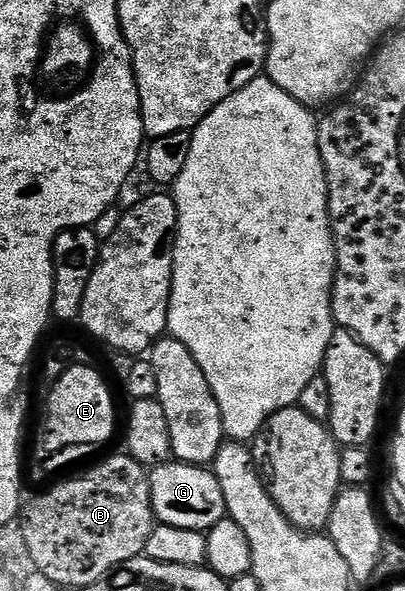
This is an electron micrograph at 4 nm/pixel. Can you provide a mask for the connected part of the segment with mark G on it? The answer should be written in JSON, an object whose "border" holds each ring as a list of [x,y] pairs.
{"border":[[[172,461],[160,467],[150,468],[149,478],[151,504],[156,520],[162,526],[206,533],[213,525],[228,518],[225,493],[221,493],[221,481],[217,481],[214,470],[197,463]]]}

